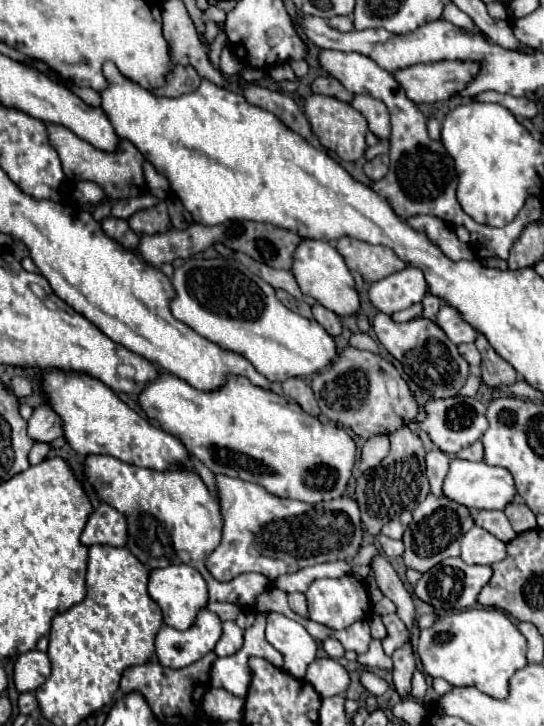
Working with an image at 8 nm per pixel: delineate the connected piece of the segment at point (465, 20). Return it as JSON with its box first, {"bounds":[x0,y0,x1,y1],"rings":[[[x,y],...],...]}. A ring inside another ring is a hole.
{"bounds":[442,2,478,30],"rings":[[[448,2],[448,4],[444,6],[444,14],[442,14],[442,18],[448,20],[450,24],[454,24],[454,26],[462,26],[462,30],[478,30],[478,28],[474,26],[472,18],[470,18],[466,12],[458,10],[458,6],[454,6],[452,2]]]}

